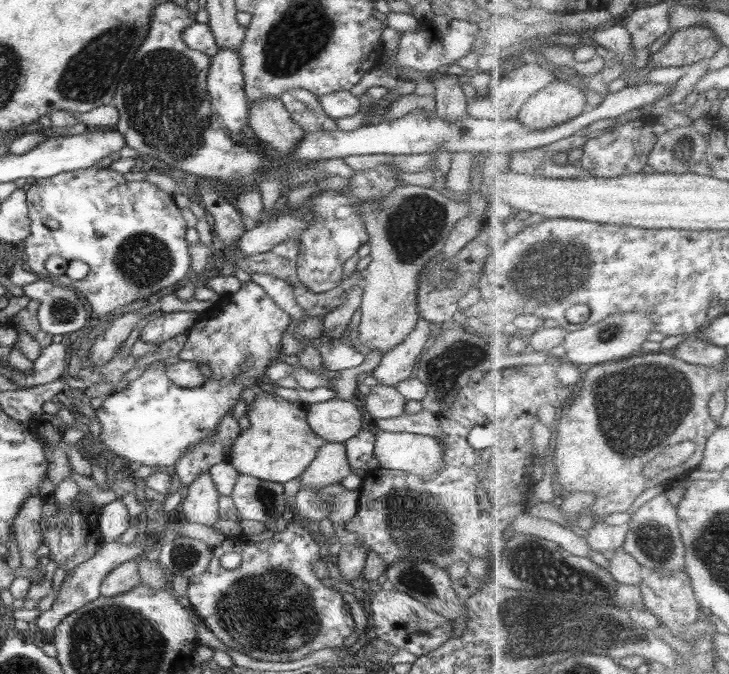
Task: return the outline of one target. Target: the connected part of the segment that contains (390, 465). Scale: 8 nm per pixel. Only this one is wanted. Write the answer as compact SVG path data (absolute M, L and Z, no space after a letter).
M377 429L373 454L379 460L380 468L412 472L412 474L424 476L424 480L434 478L444 468L442 443L432 436L421 436L420 434L410 434L410 432L392 433Z

